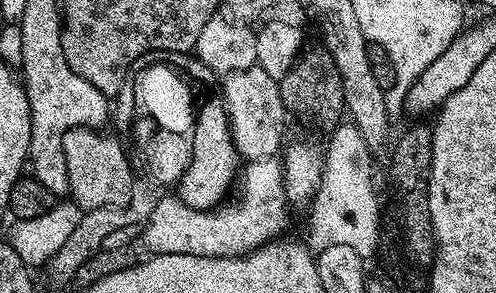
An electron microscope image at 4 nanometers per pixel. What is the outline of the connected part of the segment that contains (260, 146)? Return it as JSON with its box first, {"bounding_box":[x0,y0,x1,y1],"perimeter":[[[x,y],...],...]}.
{"bounding_box":[221,64,285,162],"perimeter":[[[256,64],[247,70],[235,70],[232,74],[226,75],[222,82],[221,97],[223,105],[227,107],[231,143],[235,146],[240,159],[259,162],[262,158],[275,158],[284,145],[283,117],[285,117],[277,79],[269,76],[269,72],[265,72]]]}

